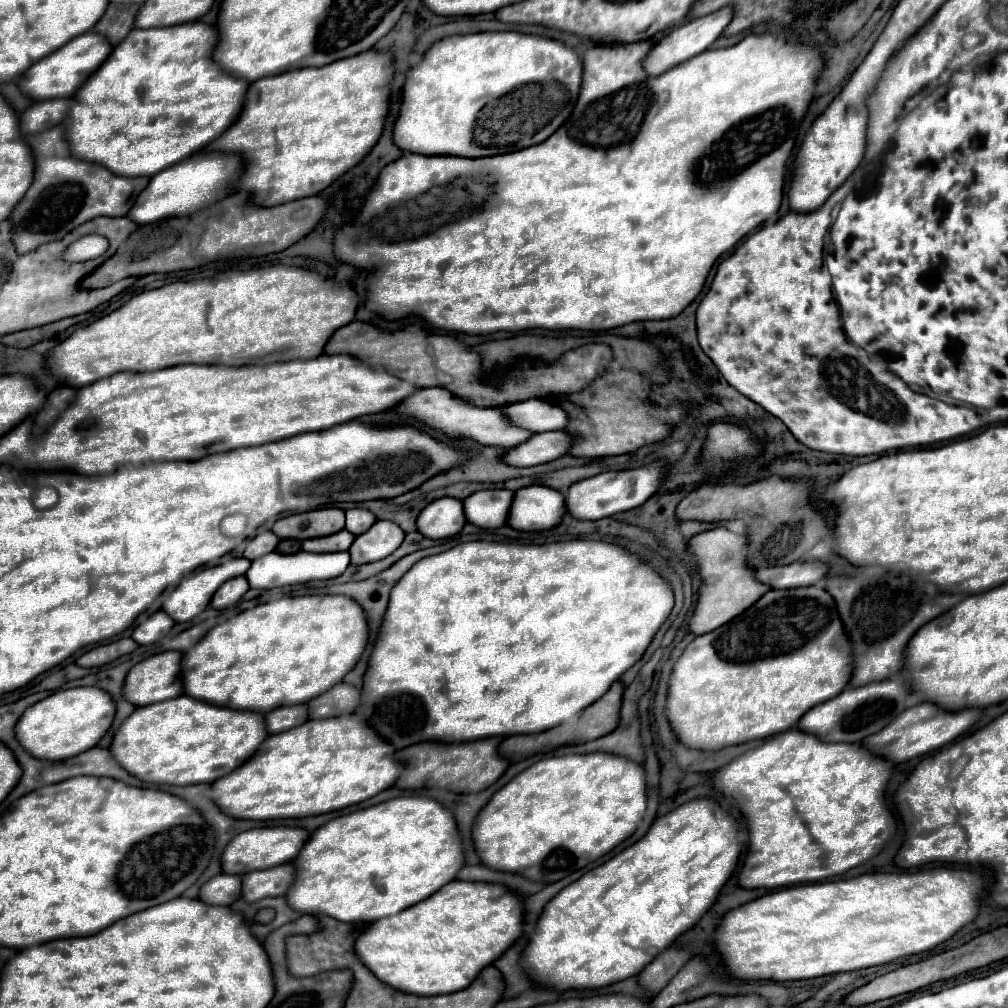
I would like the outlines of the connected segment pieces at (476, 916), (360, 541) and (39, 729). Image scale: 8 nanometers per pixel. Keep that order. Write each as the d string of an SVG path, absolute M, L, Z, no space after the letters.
M453 880L427 900L383 920L371 922L355 940L357 958L387 986L417 996L451 994L463 990L475 976L497 960L519 936L523 926L523 898L505 886Z
M377 520L365 534L357 536L349 548L351 564L369 564L393 554L405 538L405 532L387 520Z
M69 688L59 690L45 700L29 706L15 724L15 738L35 758L65 760L93 748L109 730L115 716L115 704L101 688Z

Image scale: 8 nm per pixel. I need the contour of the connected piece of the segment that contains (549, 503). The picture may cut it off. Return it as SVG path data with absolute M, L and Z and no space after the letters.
M533 484L515 492L509 526L521 532L551 530L561 524L565 512L565 496L561 492Z

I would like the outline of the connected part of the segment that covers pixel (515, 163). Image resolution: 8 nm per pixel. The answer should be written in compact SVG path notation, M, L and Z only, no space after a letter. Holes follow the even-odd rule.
M749 34L745 36L739 44L731 46L731 48L723 48L723 50L707 50L703 54L697 54L695 58L667 70L665 74L657 76L657 78L649 78L643 70L641 70L641 60L647 56L647 50L651 48L649 42L635 42L635 44L615 44L615 46L593 46L581 52L581 60L583 60L583 84L579 90L579 98L575 102L575 108L571 112L571 116L543 142L543 144L535 144L531 148L523 148L517 152L509 152L509 154L501 154L501 156L489 156L489 158L459 158L459 156L421 156L421 154L403 153L401 158L391 162L379 172L377 182L371 186L371 192L367 194L361 210L357 212L353 222L343 224L333 238L333 254L339 262L343 264L351 264L357 270L365 270L365 306L371 314L381 316L389 322L393 320L401 320L405 316L421 316L427 324L431 324L437 330L447 330L447 332L459 332L459 334L469 334L469 336L489 336L495 332L525 332L525 330L553 330L553 332L561 332L561 330L591 330L591 332L601 332L601 330L611 330L611 328L619 328L631 322L643 322L643 320L665 320L665 318L675 318L683 312L683 308L687 308L703 290L703 284L707 280L707 274L711 270L711 266L715 264L715 260L731 250L743 236L747 236L751 230L755 230L757 226L761 226L763 222L767 222L771 216L777 214L779 206L781 206L781 196L783 196L783 180L785 180L785 166L787 160L791 156L791 148L795 144L795 130L797 124L801 122L817 76L819 76L819 68L821 68L821 58L819 52L811 46L793 46L787 44L783 38L773 36L773 34ZM477 184L485 186L485 192L479 194L481 188Z

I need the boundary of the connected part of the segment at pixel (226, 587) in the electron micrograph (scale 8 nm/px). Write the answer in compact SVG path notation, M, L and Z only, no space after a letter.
M237 576L237 578L231 578L227 580L213 596L211 600L211 606L221 610L221 608L227 608L229 604L237 602L245 592L249 590L249 584L247 584L247 578L245 576Z

